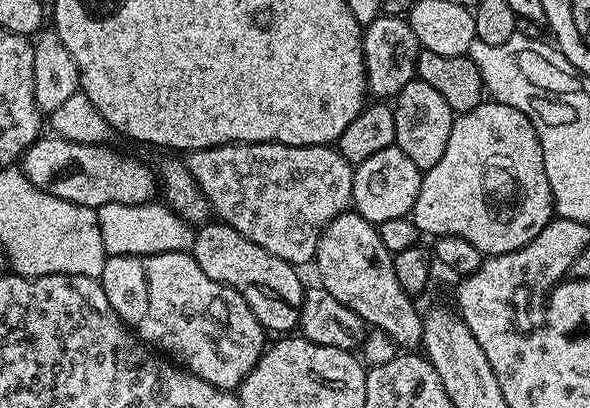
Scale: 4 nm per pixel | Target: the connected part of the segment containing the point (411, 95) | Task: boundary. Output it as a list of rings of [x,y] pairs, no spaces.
[[[419,79],[408,82],[397,97],[393,98],[392,108],[396,119],[396,135],[394,144],[416,163],[416,167],[423,171],[436,167],[440,163],[440,155],[444,155],[444,147],[448,147],[448,135],[452,135],[455,112],[450,109],[435,88],[430,87]]]

